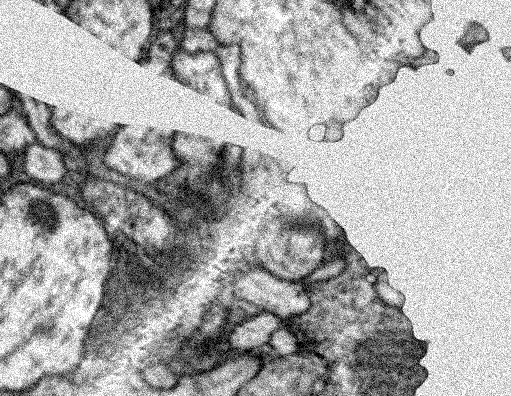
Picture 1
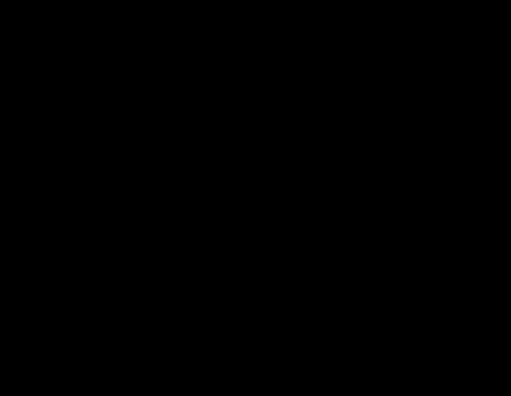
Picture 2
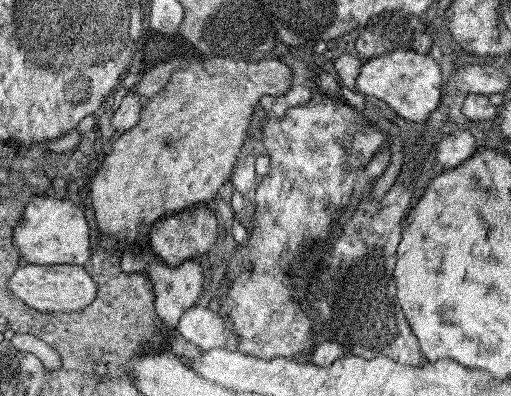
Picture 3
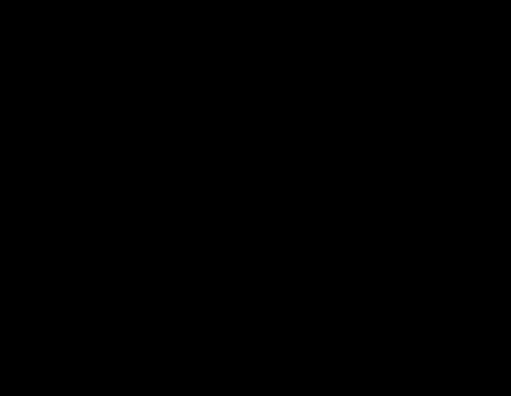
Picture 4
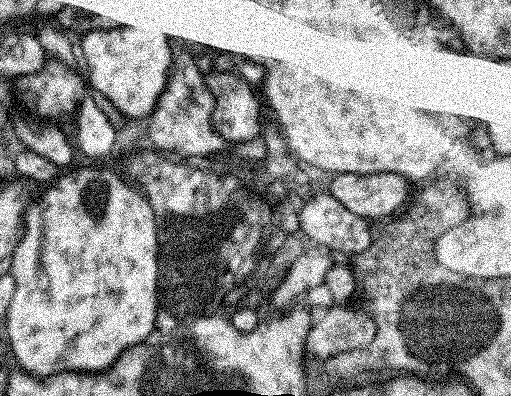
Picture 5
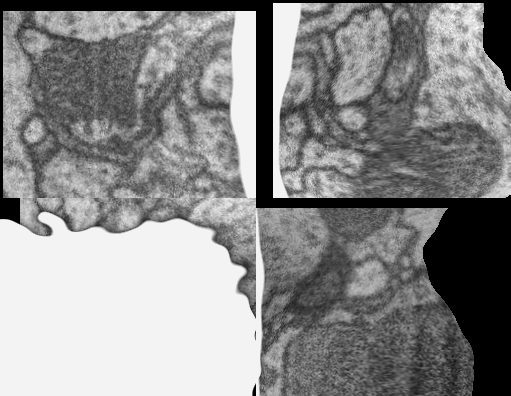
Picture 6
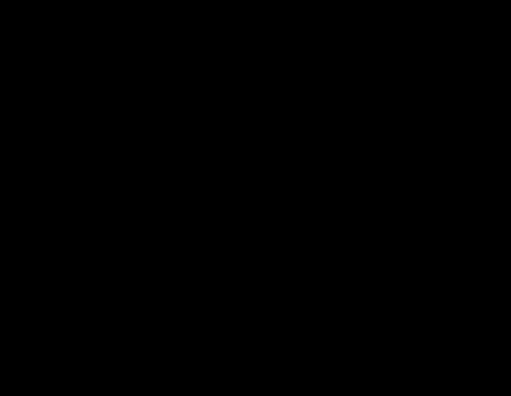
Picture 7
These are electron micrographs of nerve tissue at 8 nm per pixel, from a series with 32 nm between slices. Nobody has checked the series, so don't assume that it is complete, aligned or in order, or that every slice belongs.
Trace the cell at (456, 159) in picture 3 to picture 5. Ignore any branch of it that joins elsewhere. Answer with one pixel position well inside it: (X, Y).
(96, 136)

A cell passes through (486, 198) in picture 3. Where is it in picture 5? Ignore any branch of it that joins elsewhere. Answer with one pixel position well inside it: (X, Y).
(87, 274)

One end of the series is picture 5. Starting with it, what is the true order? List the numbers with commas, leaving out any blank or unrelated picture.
5, 1, 6, 3

